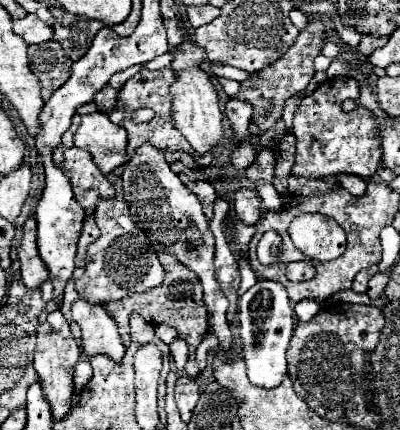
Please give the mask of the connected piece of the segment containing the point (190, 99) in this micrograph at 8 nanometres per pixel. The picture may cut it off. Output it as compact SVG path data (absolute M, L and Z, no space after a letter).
M181 27L185 33L185 41L177 47L173 47L169 53L173 57L171 69L175 71L175 83L169 87L171 99L173 99L173 127L183 133L183 137L191 143L197 155L211 153L219 139L223 139L223 113L219 103L219 93L213 85L213 75L201 69L201 63L205 61L205 49L197 45L187 27Z

